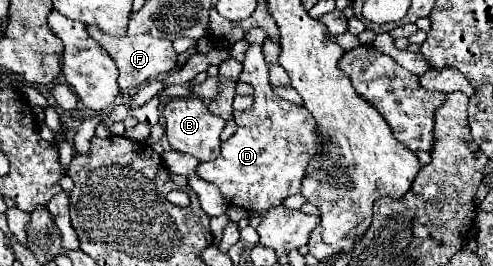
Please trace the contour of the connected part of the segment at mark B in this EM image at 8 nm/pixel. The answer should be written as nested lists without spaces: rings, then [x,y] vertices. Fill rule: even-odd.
[[[197,96],[173,98],[165,106],[163,114],[165,114],[165,134],[167,134],[167,140],[173,150],[183,152],[183,154],[191,154],[201,162],[215,160],[219,156],[219,146],[221,146],[219,136],[225,128],[225,120],[221,116],[211,114],[207,110],[207,104],[201,98],[197,98]]]

